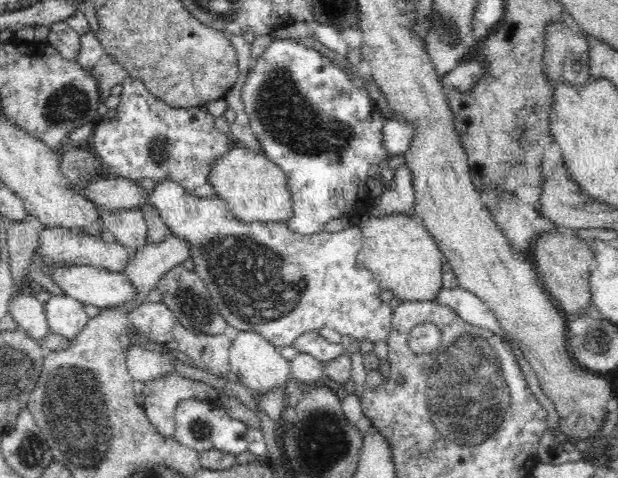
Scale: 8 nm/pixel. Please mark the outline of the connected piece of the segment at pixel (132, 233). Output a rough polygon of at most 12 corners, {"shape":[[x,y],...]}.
{"shape":[[101,207],[99,230],[133,251],[146,245],[141,209]]}

